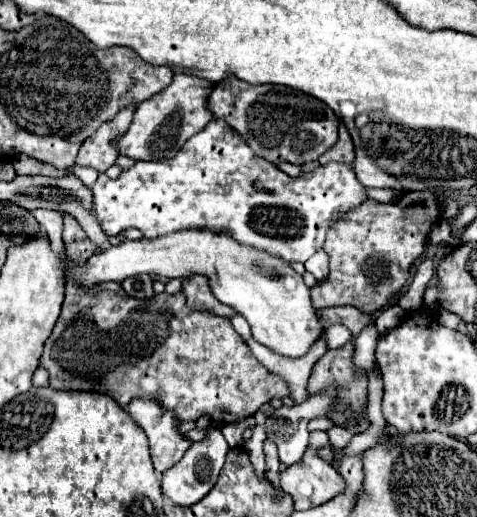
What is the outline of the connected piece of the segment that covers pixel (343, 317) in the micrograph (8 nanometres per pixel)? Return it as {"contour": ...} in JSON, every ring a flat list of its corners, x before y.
{"contour":[[354,307,322,309,322,311,318,311,318,319,320,319,322,327,328,327,330,323,342,323,344,327,350,329,352,337,358,337,364,327,374,323,374,319,370,315,364,315,358,309,354,309]]}

